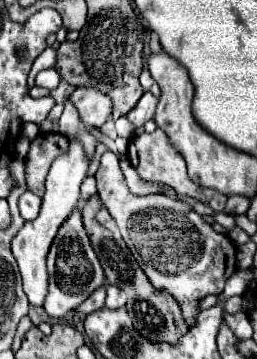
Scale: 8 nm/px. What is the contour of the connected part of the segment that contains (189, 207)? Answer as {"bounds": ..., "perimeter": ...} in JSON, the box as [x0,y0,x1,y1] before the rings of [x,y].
{"bounds":[95,152,235,328],"perimeter":[[[105,152],[101,156],[95,180],[99,198],[117,222],[127,248],[149,276],[151,284],[167,290],[179,302],[187,326],[193,328],[197,324],[197,314],[201,312],[199,302],[209,294],[221,294],[225,280],[235,272],[235,244],[225,234],[215,232],[213,226],[193,210],[193,202],[179,202],[161,194],[143,198],[133,196],[127,190],[123,172],[113,152]]]}

